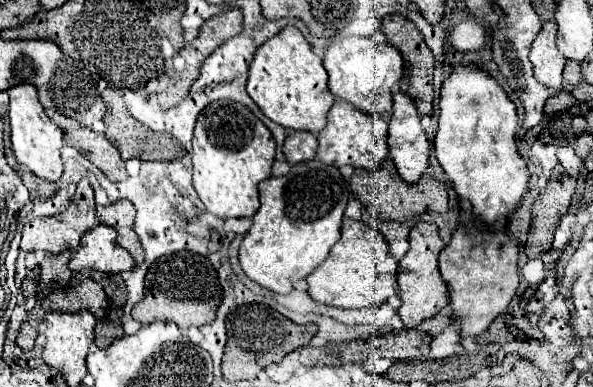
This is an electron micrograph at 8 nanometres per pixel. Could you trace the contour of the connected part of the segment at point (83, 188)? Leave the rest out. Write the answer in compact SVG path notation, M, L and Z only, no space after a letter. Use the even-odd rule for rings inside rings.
M82 178L76 186L76 194L70 202L70 206L56 214L56 216L50 216L50 218L36 218L32 222L28 222L22 230L22 242L20 242L20 248L24 252L32 252L32 250L44 250L44 252L50 252L50 254L60 254L64 250L76 250L78 248L78 242L80 238L98 224L98 216L96 216L96 202L94 202L94 190L88 182L88 178Z

